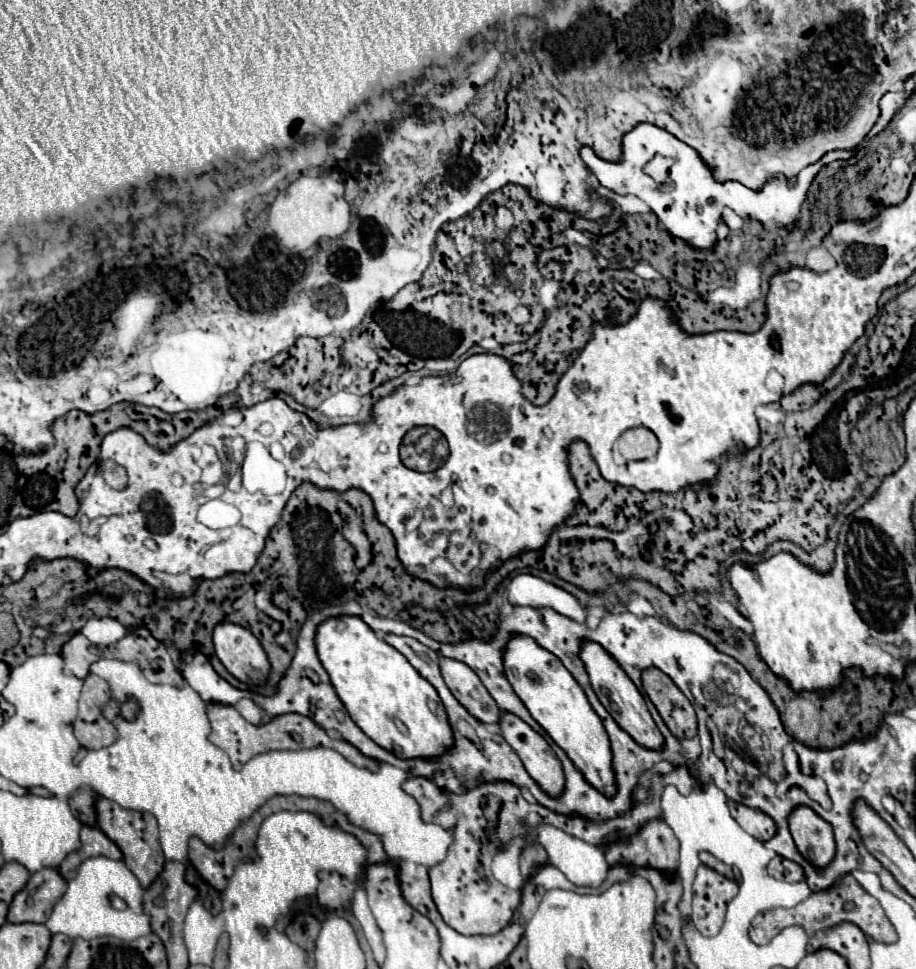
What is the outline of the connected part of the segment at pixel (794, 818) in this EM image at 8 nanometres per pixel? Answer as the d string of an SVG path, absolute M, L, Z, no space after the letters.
M799 806L789 816L789 830L797 850L815 868L827 868L835 856L835 840L831 826L811 808Z

